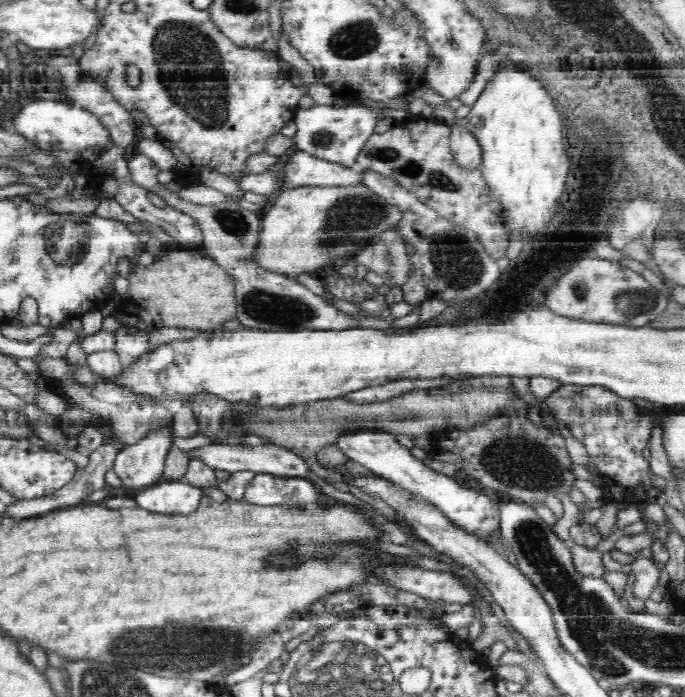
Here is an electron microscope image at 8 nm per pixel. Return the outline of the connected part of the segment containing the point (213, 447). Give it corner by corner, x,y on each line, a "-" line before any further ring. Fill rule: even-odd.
210,443
203,447
193,449
189,452
188,458
198,457
208,463
210,468
236,473
250,471
255,474
273,474
274,476
287,476
288,478
307,478
310,476
310,466
294,451
278,445
226,445
222,443

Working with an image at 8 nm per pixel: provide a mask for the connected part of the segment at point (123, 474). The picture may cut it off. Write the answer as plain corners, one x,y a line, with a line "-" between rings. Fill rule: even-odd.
172,425
150,431
142,440
121,449
113,470
129,489
148,488
162,482
165,462
173,447

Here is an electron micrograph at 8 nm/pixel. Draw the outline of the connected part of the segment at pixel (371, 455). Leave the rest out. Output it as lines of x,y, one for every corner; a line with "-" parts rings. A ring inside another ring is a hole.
378,430
354,431
340,436
335,444
346,453
349,460
366,466
374,477
388,479
402,490
432,504
444,514
445,518
448,518
449,522
452,522
453,526
468,531
468,534
476,535
476,538
483,541
494,530
498,530
500,510
492,499
472,488
464,487
460,480
454,482
454,478
448,478
447,475
426,468
422,460
410,454
407,447
400,446
389,432
382,431
380,436

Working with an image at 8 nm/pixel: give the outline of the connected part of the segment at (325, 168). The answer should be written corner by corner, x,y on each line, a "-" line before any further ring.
295,151
284,164
281,178
286,189
310,187
359,187
361,170
356,166
328,162
317,156

